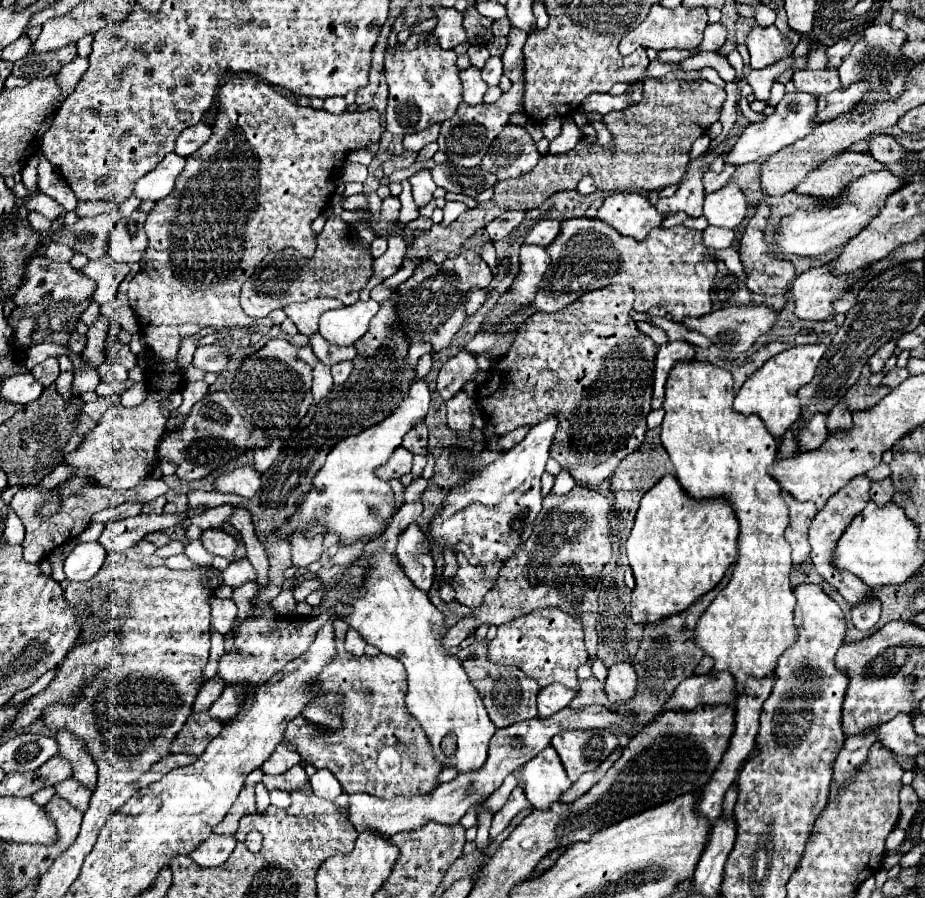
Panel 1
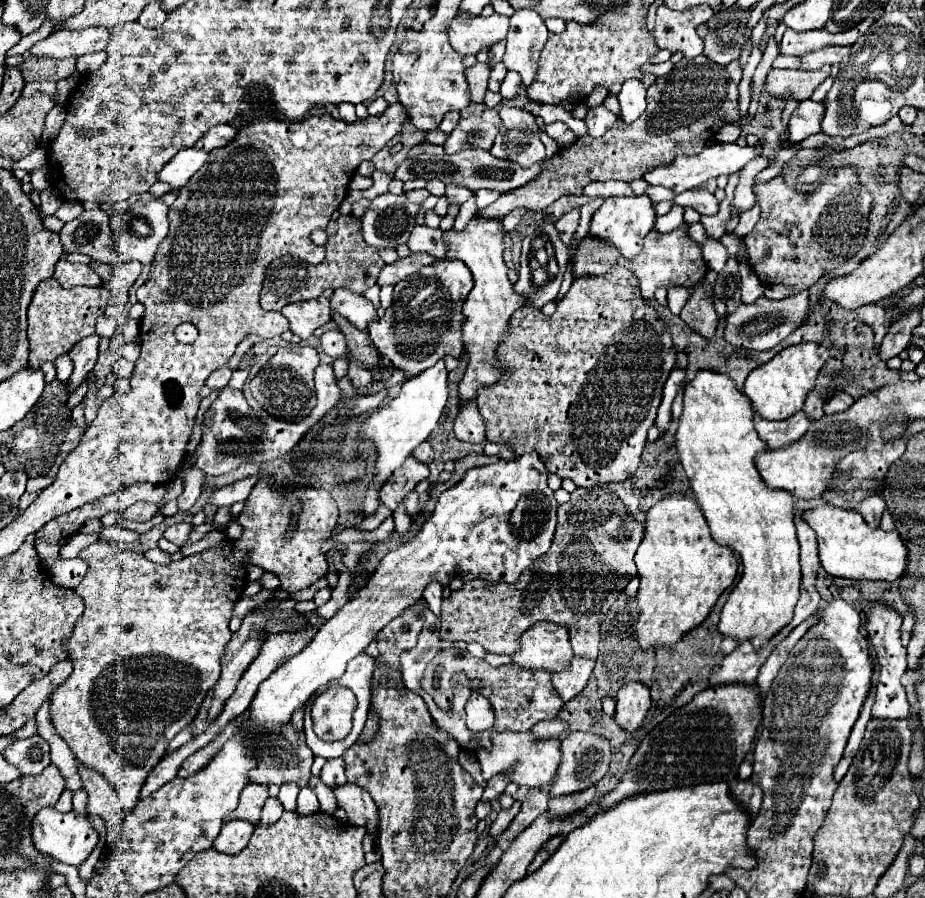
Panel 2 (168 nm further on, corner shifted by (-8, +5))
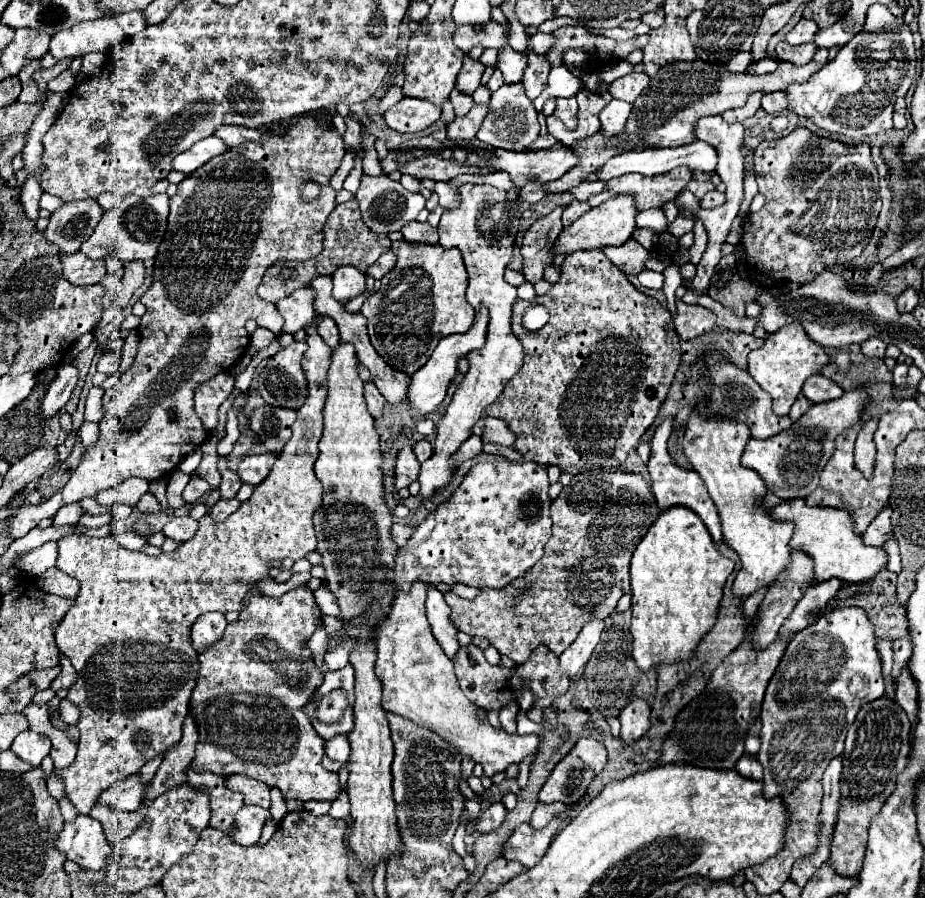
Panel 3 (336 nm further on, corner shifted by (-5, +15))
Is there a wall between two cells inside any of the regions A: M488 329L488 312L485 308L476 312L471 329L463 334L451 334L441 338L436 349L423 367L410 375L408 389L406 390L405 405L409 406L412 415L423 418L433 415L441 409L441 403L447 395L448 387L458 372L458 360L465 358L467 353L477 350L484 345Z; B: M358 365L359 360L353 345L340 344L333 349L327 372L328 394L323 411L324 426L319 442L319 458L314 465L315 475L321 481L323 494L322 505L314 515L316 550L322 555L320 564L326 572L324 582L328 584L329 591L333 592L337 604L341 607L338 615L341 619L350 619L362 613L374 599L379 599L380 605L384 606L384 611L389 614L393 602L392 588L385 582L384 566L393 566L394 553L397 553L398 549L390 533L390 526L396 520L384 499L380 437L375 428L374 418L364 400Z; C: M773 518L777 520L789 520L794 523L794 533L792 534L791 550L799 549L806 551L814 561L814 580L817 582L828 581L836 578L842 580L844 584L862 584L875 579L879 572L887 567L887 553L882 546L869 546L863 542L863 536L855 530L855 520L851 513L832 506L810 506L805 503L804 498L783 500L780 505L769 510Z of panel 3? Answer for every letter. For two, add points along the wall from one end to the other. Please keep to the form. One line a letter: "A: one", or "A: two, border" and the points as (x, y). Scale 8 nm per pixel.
A: one
B: one
C: one

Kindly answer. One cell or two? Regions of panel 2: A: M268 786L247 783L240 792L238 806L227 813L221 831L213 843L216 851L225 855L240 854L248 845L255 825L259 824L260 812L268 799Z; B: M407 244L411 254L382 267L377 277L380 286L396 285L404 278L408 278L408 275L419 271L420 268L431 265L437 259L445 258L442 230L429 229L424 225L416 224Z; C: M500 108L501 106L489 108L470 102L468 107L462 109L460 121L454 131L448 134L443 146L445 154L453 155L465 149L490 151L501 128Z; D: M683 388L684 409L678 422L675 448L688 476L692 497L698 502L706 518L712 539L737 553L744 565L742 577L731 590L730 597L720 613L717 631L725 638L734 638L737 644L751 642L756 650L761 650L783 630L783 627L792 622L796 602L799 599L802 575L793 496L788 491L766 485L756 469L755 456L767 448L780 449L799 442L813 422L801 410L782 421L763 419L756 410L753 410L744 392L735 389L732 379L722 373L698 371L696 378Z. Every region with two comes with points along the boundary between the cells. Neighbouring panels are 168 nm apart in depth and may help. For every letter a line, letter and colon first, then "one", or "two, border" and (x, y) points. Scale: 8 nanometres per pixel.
A: two, border (225, 822), (228, 820), (244, 819), (254, 825)
B: two, border (411, 254), (423, 252), (435, 259)
C: one
D: two, border (753, 410), (753, 426), (767, 447)

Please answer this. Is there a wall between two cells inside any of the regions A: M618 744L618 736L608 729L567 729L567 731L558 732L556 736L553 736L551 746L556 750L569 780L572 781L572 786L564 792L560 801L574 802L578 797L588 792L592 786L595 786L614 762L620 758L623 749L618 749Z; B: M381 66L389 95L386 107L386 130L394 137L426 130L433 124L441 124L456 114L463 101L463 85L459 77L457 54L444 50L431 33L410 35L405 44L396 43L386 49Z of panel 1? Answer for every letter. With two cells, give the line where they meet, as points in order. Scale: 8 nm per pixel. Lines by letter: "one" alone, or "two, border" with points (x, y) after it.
A: two, border (617, 748), (597, 767), (585, 771), (572, 783)
B: one

